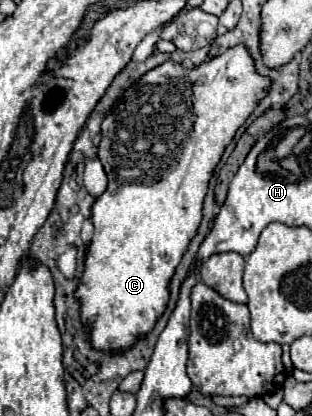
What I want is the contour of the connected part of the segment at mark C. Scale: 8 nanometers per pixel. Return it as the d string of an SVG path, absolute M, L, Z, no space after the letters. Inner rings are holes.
M240 43L192 69L176 61L164 61L132 83L106 113L98 159L108 175L108 189L92 207L94 237L86 249L84 271L74 293L80 301L80 319L88 331L90 347L96 351L126 351L166 311L166 303L170 301L170 275L174 275L202 221L202 201L214 167L236 131L270 93L270 85L270 77L256 71L254 57Z

